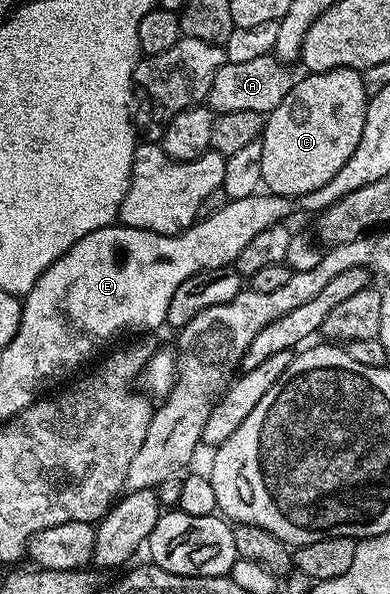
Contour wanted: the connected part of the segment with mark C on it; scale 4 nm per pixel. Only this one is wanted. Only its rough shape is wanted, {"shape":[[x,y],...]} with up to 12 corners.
{"shape":[[354,68],[313,72],[267,113],[262,184],[303,198],[362,138]]}

